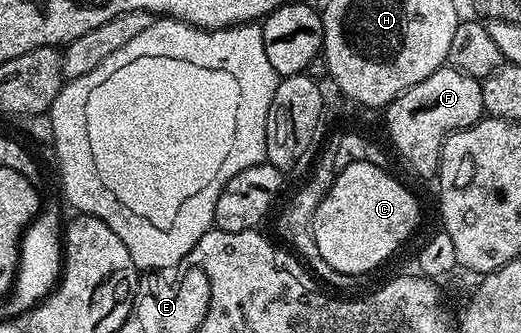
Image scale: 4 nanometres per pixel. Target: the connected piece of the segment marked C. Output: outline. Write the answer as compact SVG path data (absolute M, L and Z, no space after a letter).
M355 161L342 169L335 178L331 190L319 202L319 210L315 210L313 219L313 237L315 246L319 246L319 254L323 254L323 262L335 271L342 272L354 278L360 277L360 272L369 272L377 268L409 235L421 216L421 208L417 200L396 180L387 175L386 169L373 166L367 161Z

